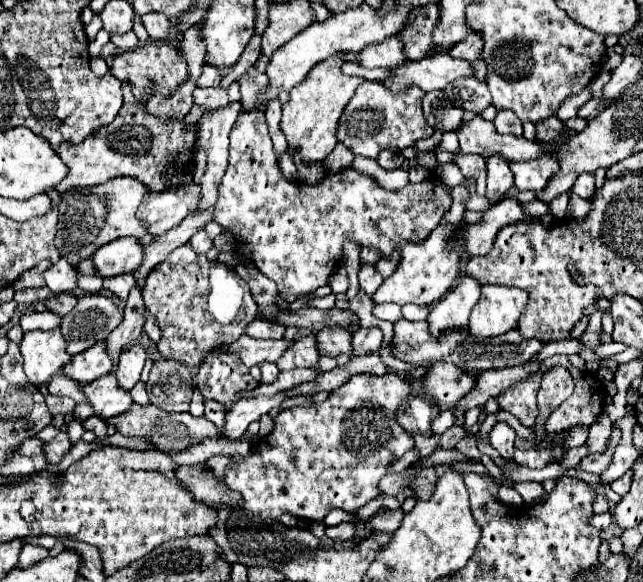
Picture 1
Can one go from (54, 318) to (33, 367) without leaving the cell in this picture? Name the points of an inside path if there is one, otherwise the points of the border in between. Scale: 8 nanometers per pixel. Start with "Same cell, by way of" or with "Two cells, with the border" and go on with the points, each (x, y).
Two cells, with the border (24, 332), (33, 331), (36, 329), (42, 331), (51, 331), (52, 329), (56, 329), (56, 327), (59, 328)

